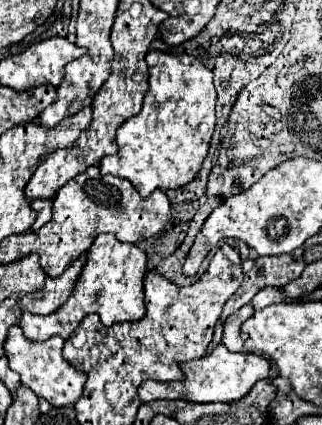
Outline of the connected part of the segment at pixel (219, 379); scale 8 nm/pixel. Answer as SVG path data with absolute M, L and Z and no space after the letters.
M220 343L210 355L204 355L200 359L180 363L180 369L184 373L182 381L144 381L138 387L138 397L142 403L156 401L156 399L184 399L184 401L196 401L196 403L212 403L212 401L240 401L252 385L260 379L266 379L270 373L270 361L260 355L252 353L230 353L224 343Z

